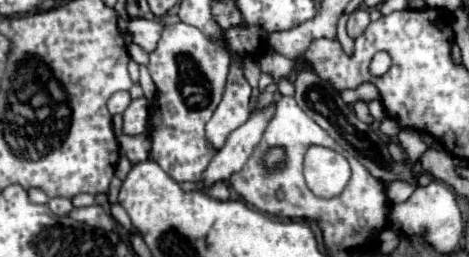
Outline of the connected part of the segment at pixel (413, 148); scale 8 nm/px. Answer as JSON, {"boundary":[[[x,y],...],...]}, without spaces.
{"boundary":[[[402,129],[398,133],[398,141],[406,155],[408,154],[408,159],[410,159],[410,165],[414,169],[414,165],[418,163],[418,157],[424,153],[427,149],[440,149],[438,142],[435,142],[432,146],[423,145],[423,141],[420,138],[420,133],[418,131],[412,131],[412,129]]]}

